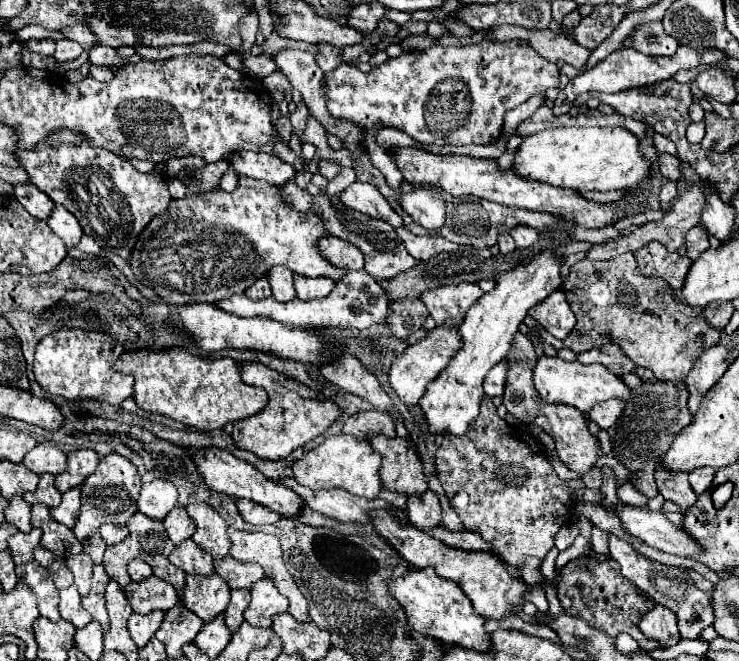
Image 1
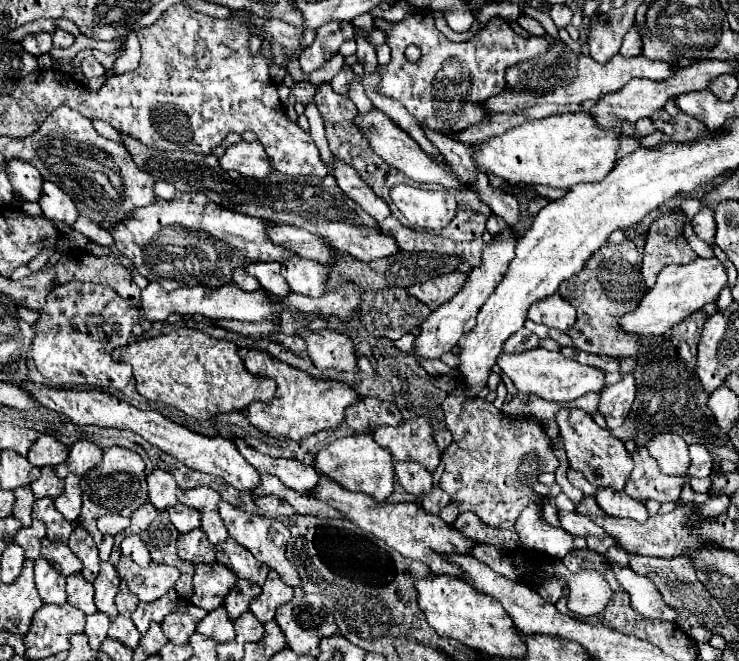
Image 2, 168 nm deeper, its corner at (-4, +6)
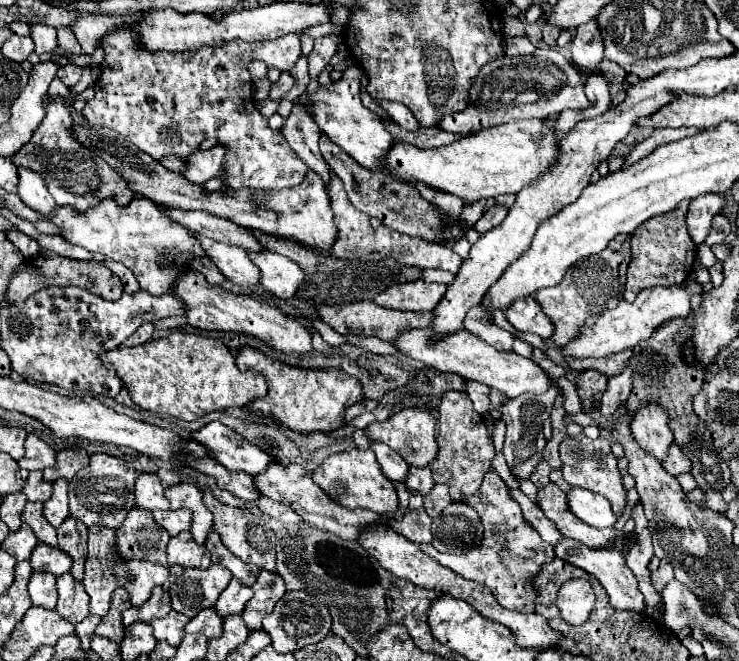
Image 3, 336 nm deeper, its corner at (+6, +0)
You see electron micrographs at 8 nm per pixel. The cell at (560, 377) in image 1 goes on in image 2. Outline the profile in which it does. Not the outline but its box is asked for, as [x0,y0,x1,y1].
[496,348,604,418]

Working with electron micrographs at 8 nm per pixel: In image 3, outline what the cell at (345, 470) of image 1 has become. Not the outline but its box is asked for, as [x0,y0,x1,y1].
[312,448,398,514]

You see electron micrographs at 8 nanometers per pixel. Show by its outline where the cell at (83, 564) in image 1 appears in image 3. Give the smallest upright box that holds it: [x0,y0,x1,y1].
[58,516,88,582]

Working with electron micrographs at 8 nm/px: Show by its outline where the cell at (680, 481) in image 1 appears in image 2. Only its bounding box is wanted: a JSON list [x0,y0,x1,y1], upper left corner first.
[646,432,690,476]

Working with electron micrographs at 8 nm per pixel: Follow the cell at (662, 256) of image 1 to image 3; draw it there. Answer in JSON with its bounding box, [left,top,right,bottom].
[624,202,696,302]

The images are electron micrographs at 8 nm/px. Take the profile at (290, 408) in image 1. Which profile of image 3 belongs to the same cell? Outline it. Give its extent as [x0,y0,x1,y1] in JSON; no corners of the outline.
[236,348,362,434]

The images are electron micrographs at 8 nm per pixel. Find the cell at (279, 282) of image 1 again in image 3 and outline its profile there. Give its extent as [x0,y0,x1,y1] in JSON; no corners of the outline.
[198,236,260,286]

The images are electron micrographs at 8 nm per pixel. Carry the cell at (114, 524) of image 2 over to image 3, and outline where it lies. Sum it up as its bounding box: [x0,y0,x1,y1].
[82,526,120,618]

